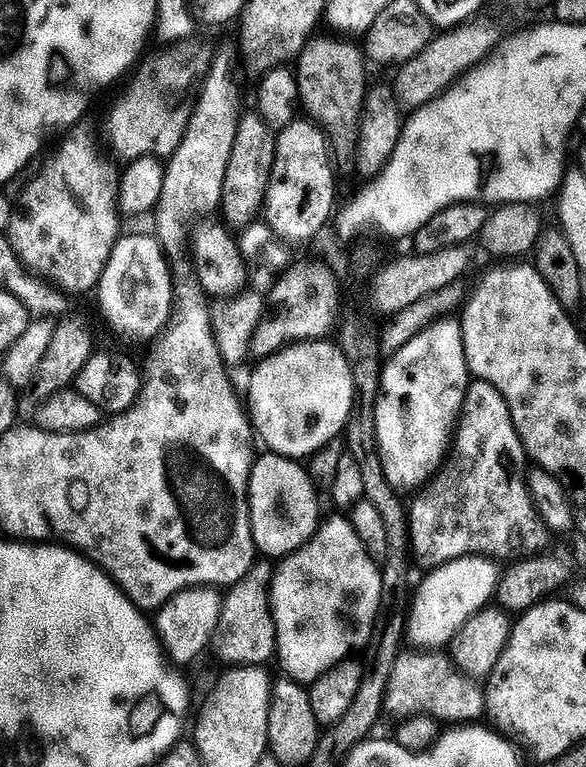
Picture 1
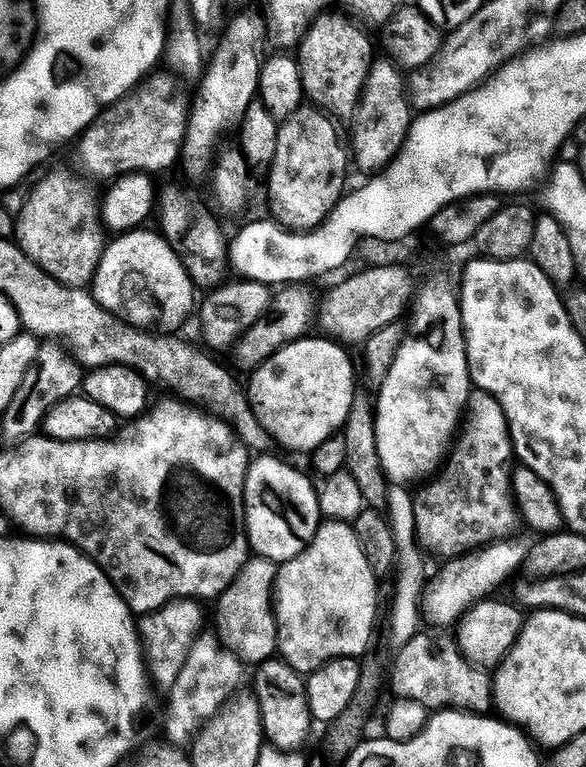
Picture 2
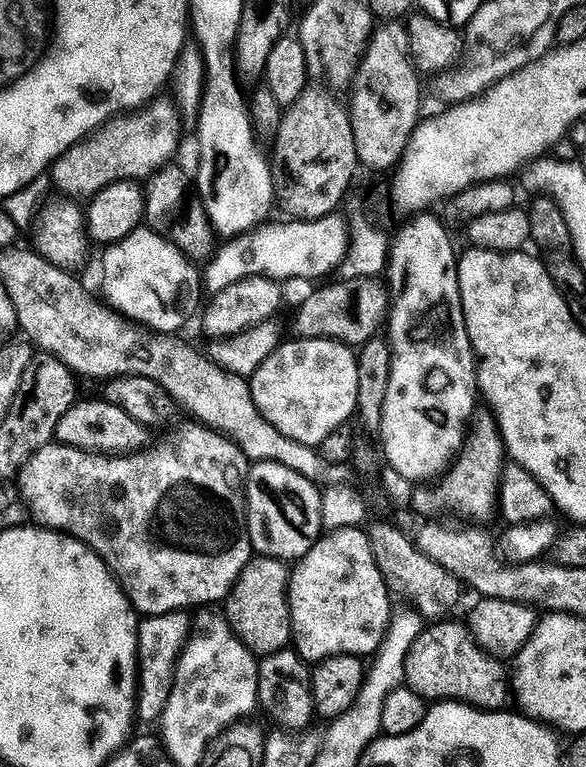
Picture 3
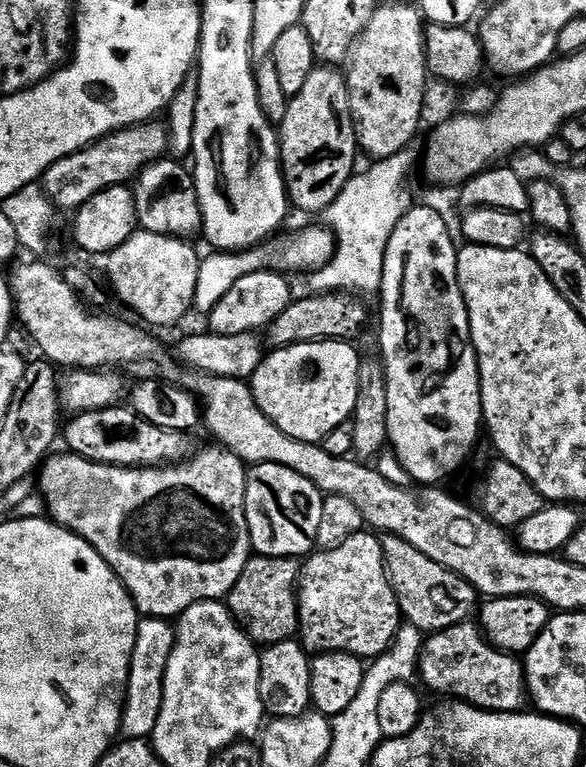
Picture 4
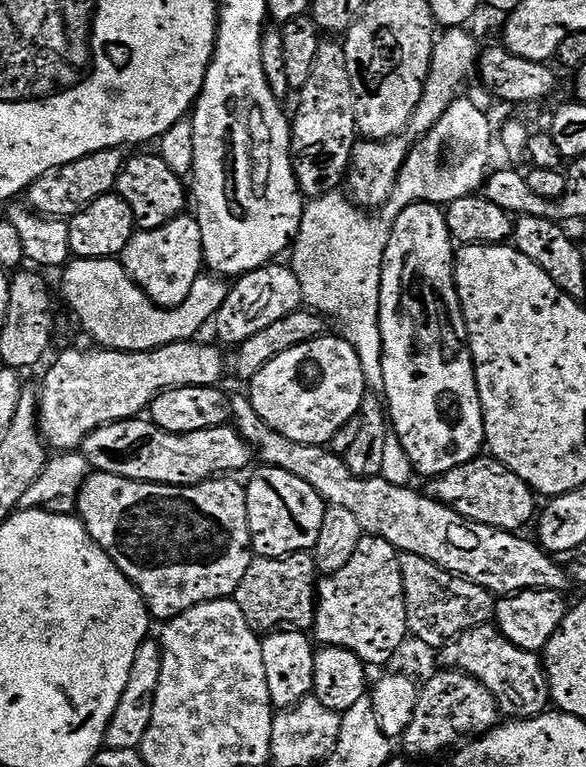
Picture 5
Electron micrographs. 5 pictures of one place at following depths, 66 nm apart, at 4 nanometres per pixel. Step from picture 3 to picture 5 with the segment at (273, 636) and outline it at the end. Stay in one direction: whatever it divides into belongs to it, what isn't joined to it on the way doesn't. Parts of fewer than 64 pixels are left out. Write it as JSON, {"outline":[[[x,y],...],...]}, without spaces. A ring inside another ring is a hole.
{"outline":[[[296,552],[280,557],[253,557],[235,594],[236,605],[246,622],[257,632],[275,631],[281,626],[308,630],[315,625],[316,577],[318,569],[311,553]]]}

